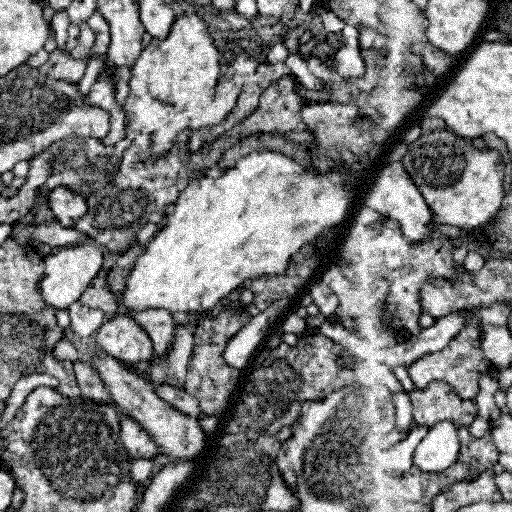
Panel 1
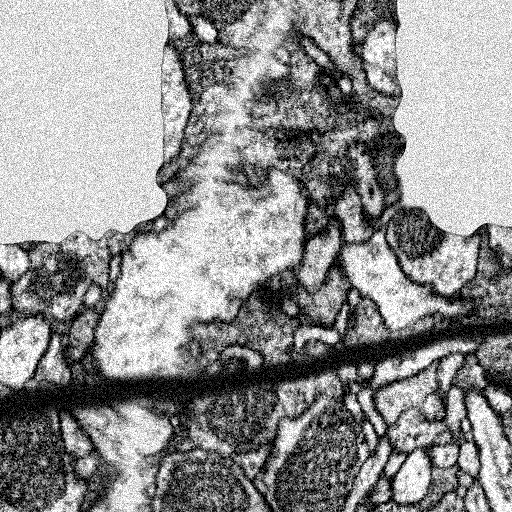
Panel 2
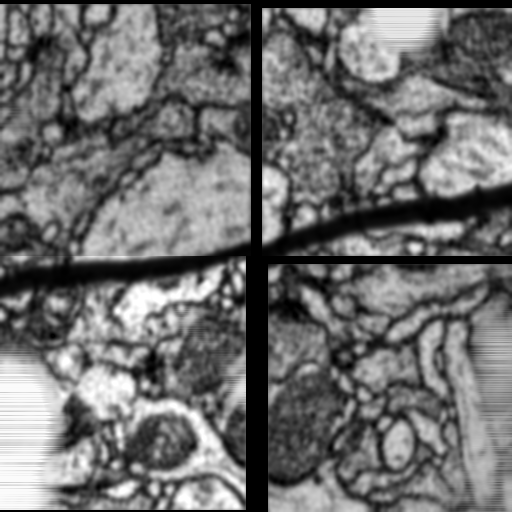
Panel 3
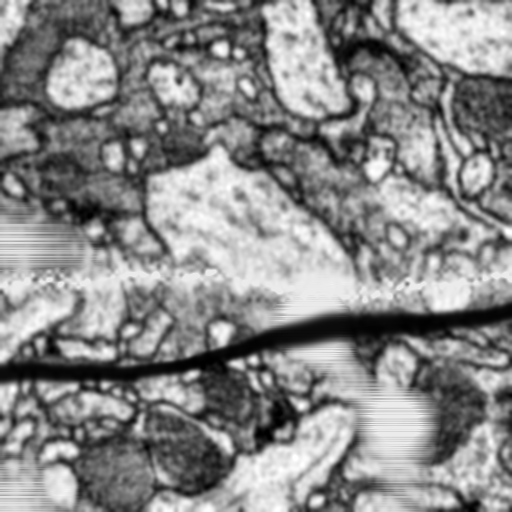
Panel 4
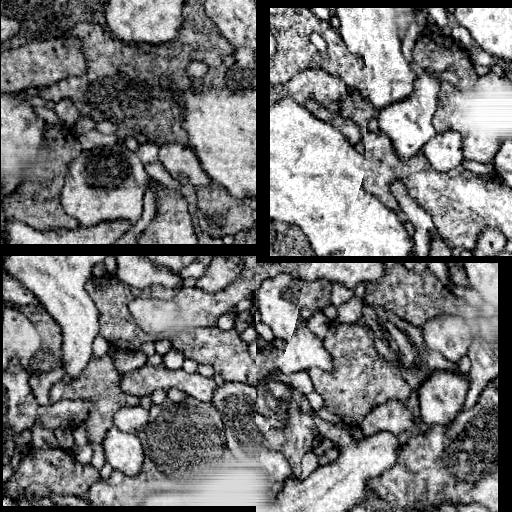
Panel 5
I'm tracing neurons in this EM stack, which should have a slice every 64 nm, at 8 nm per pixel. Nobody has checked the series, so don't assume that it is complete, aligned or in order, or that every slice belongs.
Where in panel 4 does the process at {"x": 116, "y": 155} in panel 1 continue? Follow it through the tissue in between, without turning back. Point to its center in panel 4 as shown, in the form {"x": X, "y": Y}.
{"x": 410, "y": 124}

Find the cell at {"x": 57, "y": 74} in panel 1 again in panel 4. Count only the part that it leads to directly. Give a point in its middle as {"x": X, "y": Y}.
{"x": 426, "y": 92}

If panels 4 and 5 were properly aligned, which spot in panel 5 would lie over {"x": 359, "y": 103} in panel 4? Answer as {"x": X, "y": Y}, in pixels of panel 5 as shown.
{"x": 427, "y": 92}

